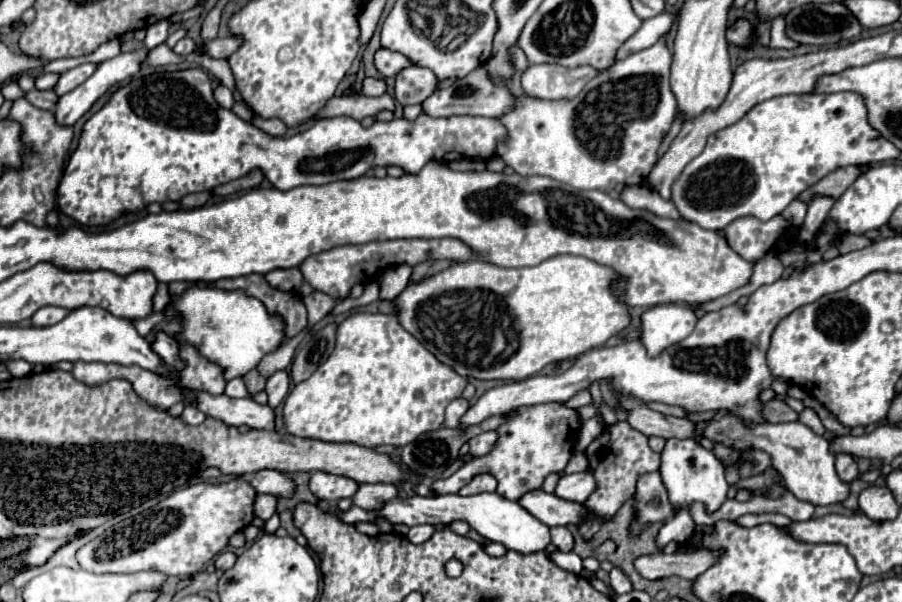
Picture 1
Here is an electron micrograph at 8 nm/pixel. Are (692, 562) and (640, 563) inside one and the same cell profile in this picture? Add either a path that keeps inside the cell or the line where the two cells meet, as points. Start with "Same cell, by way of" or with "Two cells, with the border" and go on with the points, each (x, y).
Same cell, by way of (683, 567)

